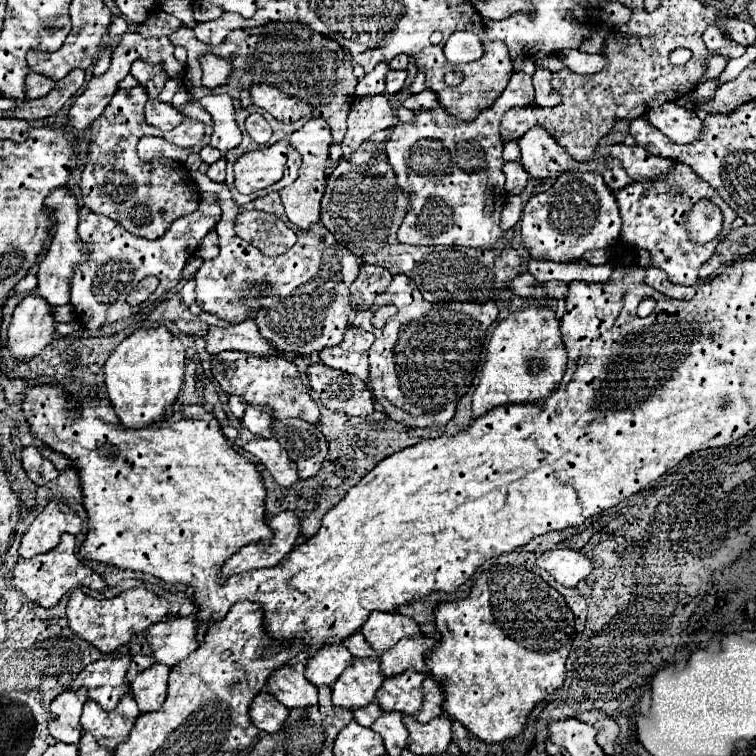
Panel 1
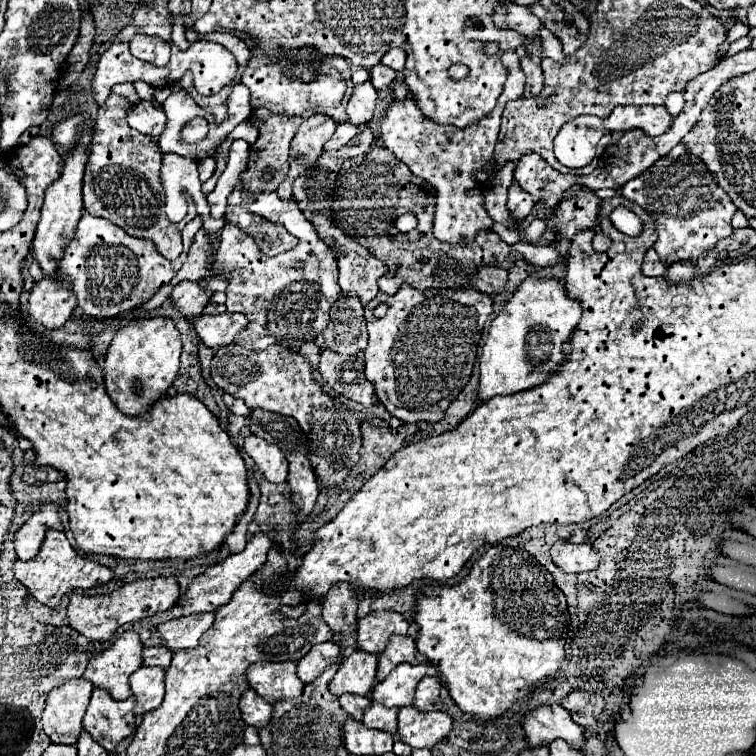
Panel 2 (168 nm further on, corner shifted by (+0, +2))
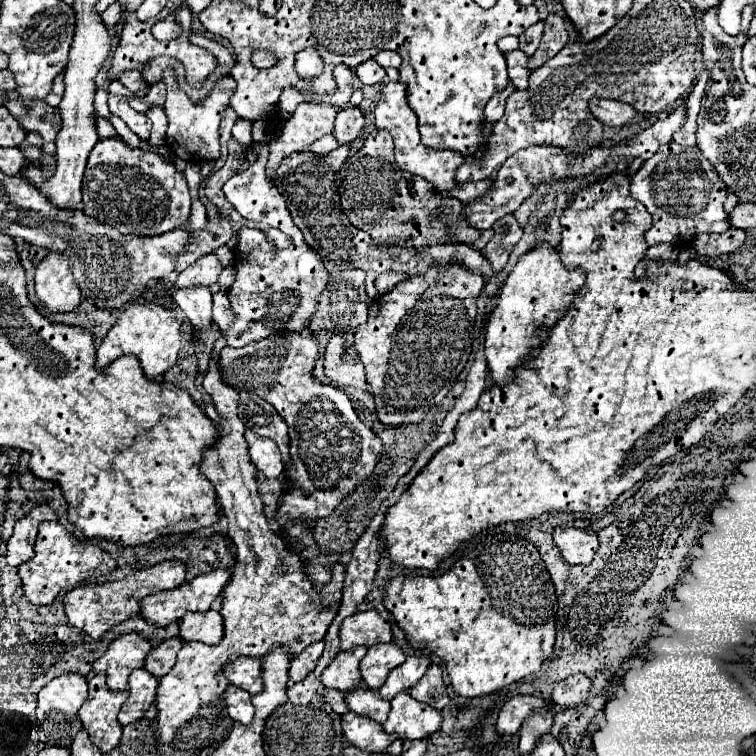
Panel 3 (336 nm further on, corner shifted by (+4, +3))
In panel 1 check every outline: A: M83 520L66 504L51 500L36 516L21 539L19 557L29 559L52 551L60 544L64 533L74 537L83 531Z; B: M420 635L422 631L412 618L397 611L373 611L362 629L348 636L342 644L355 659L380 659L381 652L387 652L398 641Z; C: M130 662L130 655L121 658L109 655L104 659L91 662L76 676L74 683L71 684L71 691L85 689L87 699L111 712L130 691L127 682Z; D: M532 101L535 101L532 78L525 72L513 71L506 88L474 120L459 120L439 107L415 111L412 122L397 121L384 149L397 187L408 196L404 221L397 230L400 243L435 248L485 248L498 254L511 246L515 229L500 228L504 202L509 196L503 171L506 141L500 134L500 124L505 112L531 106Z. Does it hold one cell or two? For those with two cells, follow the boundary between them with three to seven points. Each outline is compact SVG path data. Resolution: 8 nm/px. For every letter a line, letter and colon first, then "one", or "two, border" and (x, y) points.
A: one
B: two, border (360, 629), (365, 640), (380, 653)
C: one
D: one

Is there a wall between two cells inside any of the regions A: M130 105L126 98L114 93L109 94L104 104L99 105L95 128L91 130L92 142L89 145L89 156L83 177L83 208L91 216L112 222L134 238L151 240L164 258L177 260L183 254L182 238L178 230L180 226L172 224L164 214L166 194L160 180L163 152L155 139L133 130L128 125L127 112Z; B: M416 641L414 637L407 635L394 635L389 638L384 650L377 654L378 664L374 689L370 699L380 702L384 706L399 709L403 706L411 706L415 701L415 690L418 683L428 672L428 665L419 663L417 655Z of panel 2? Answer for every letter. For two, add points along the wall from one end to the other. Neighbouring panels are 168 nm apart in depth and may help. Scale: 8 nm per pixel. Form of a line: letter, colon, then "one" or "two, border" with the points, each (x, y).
A: one
B: two, border (417, 663), (400, 663), (375, 683)

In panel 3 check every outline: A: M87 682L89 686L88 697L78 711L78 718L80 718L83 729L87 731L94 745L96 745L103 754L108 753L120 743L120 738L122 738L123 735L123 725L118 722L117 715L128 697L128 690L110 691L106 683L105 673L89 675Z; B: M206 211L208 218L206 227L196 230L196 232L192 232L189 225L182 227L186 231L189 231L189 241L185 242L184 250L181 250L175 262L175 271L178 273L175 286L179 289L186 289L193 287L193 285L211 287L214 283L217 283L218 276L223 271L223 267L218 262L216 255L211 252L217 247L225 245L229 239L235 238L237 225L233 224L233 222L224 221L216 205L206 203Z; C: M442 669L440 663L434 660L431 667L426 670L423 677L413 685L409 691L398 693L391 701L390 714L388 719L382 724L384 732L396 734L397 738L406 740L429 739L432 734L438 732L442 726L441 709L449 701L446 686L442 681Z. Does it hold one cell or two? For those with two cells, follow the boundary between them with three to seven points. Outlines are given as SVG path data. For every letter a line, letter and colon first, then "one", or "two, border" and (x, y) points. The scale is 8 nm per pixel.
A: one
B: two, border (210, 253), (203, 254), (194, 260), (179, 274)
C: two, border (409, 691), (413, 698), (440, 710)

